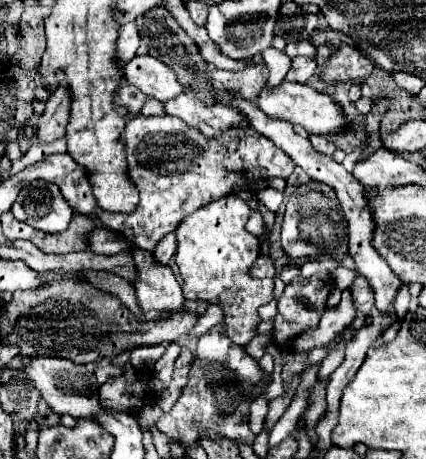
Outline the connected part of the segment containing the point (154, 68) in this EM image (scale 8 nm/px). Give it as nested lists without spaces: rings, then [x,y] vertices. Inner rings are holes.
[[[150,55],[128,61],[124,67],[124,77],[130,85],[136,85],[142,93],[158,101],[168,101],[184,93],[184,85],[174,77],[174,71]]]

